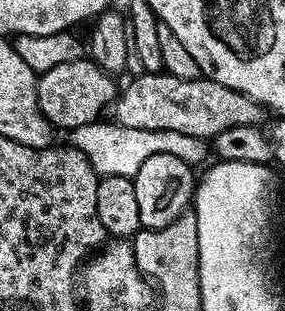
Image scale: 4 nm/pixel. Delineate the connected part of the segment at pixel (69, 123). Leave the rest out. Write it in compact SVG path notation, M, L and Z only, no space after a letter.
M88 58L75 62L63 62L52 70L40 73L37 78L39 110L53 125L54 129L72 130L102 119L101 111L108 109L117 99L119 84L114 77Z

